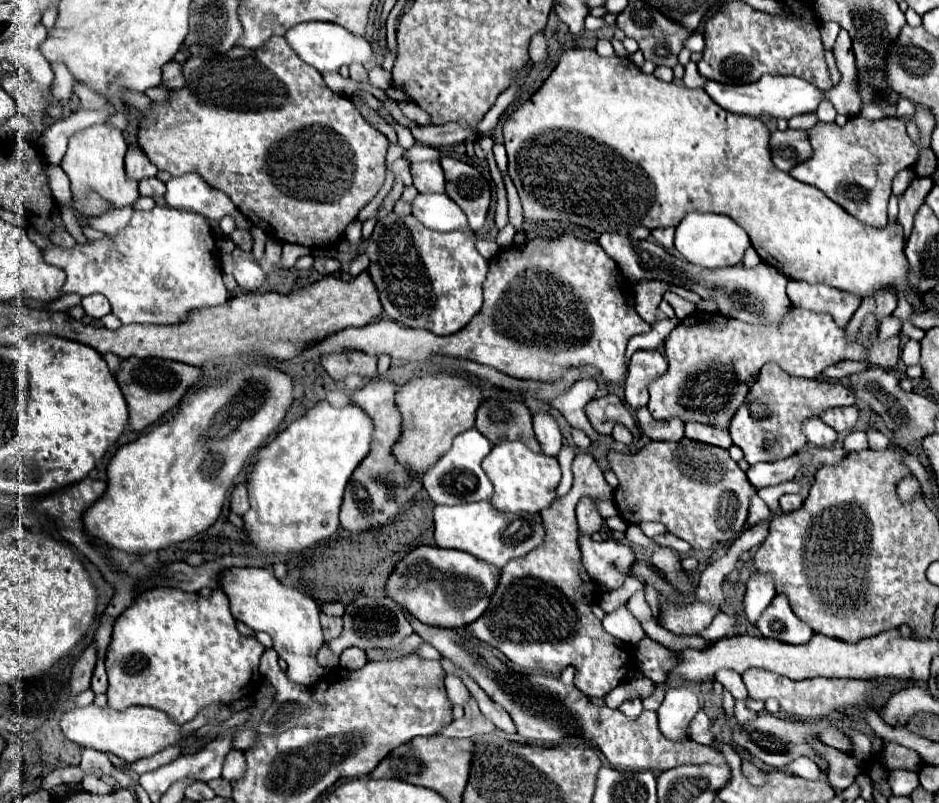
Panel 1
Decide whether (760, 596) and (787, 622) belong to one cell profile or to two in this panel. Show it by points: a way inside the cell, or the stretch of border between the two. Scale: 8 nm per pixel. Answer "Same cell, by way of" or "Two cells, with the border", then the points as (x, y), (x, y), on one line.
Two cells, with the border (755, 625), (761, 614), (764, 613), (765, 608), (773, 601), (776, 593)

